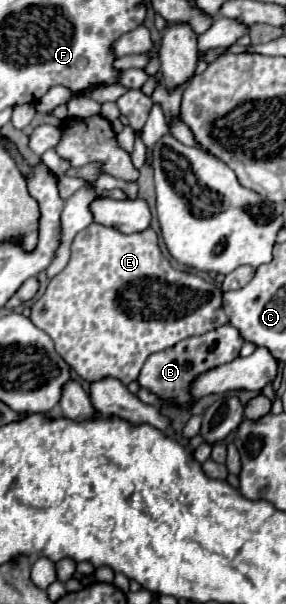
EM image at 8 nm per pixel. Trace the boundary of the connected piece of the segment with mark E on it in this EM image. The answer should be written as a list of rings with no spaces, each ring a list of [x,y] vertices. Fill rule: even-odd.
[[[93,222],[75,236],[69,264],[49,282],[45,294],[31,306],[31,322],[51,336],[57,354],[81,380],[93,384],[97,380],[117,378],[127,386],[137,380],[151,354],[167,350],[197,332],[209,332],[223,326],[227,316],[221,304],[221,290],[195,274],[175,270],[159,250],[159,238],[151,228],[129,236]]]

